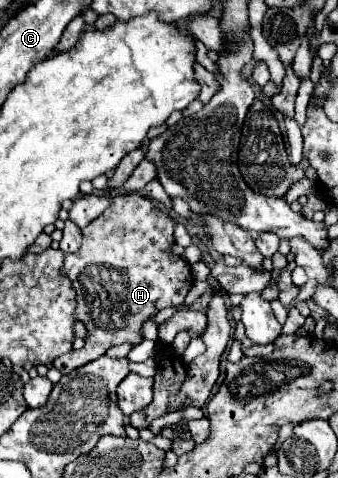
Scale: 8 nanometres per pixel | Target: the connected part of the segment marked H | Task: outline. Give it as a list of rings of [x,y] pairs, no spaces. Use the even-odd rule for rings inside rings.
[[[137,193],[113,197],[113,207],[83,229],[81,247],[75,253],[65,255],[65,265],[61,271],[65,271],[77,291],[77,319],[87,325],[85,343],[89,343],[89,351],[93,351],[93,347],[105,347],[107,351],[109,347],[125,341],[133,345],[139,343],[143,339],[141,325],[145,319],[153,317],[159,309],[177,307],[185,301],[193,277],[187,261],[171,253],[171,245],[175,243],[173,231],[175,219],[165,209]]]

